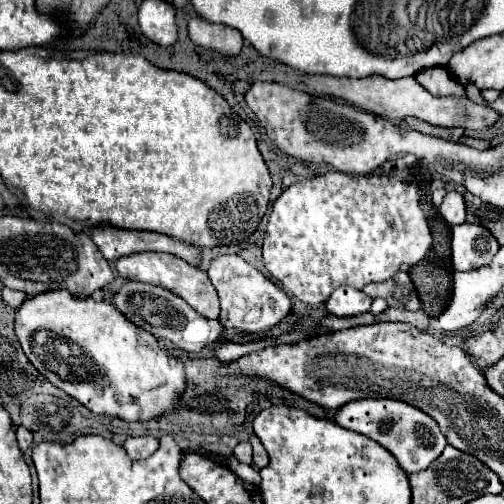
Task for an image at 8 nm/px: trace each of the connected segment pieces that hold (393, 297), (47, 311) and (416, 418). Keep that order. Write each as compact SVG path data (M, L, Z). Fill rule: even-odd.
M396 272L390 280L380 284L368 284L362 288L364 294L372 298L384 298L388 306L406 308L406 310L420 310L420 300L416 288L406 272Z
M50 290L20 306L14 328L36 370L94 414L148 422L174 414L182 406L180 396L186 390L182 360L164 350L156 336L128 322L110 302Z
M368 398L344 404L336 414L336 424L346 430L364 434L384 446L400 464L406 474L414 474L426 470L444 450L446 438L440 434L440 428L432 418L428 418L422 410L392 398Z

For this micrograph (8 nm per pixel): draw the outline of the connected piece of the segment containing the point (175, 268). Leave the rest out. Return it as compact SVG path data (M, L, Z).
M140 252L140 254L132 254L132 256L124 256L116 262L116 270L122 278L126 280L140 280L140 282L148 282L148 284L156 284L162 286L166 290L170 290L172 294L180 296L182 300L186 300L198 314L202 314L204 318L216 320L220 316L220 304L218 304L218 296L216 290L208 278L208 274L204 270L198 270L194 266L188 266L188 262L172 256L172 254L160 254L160 252Z

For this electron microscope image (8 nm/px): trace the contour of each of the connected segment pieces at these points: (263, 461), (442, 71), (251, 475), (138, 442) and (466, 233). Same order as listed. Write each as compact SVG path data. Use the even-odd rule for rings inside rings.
M252 434L252 436L250 436L250 442L252 442L252 448L254 448L254 456L252 456L254 466L256 466L256 468L264 468L264 466L268 464L268 454L266 454L260 438Z
M428 68L428 70L420 70L416 74L416 80L430 90L430 94L436 94L436 96L464 96L464 88L458 86L450 74L446 72L446 68Z
M234 455L228 459L229 468L242 480L259 486L261 477L259 471L252 464L242 464L236 460Z
M128 436L124 442L124 450L132 460L144 460L158 450L158 440L154 436L138 436L138 438Z
M456 224L450 236L450 260L454 270L476 270L488 266L498 252L498 242L492 232L476 224Z

